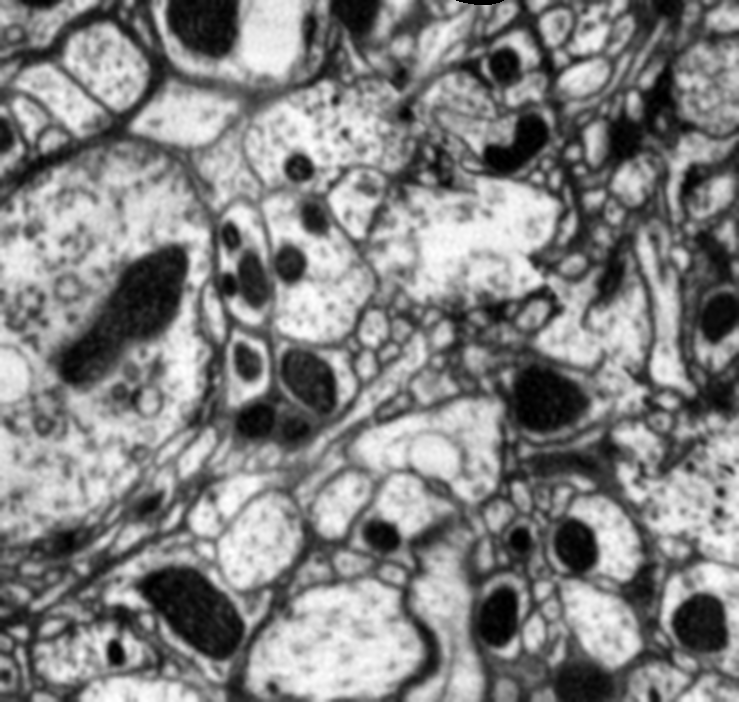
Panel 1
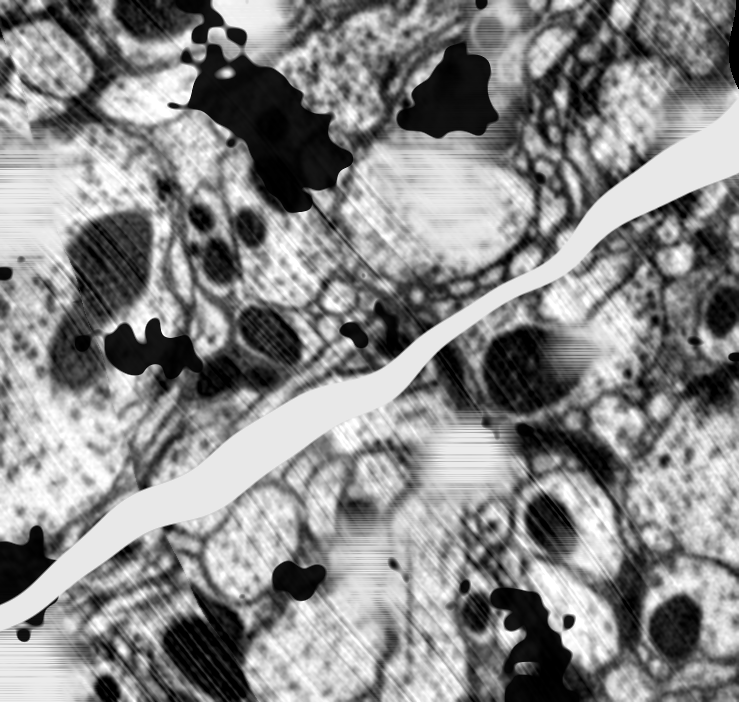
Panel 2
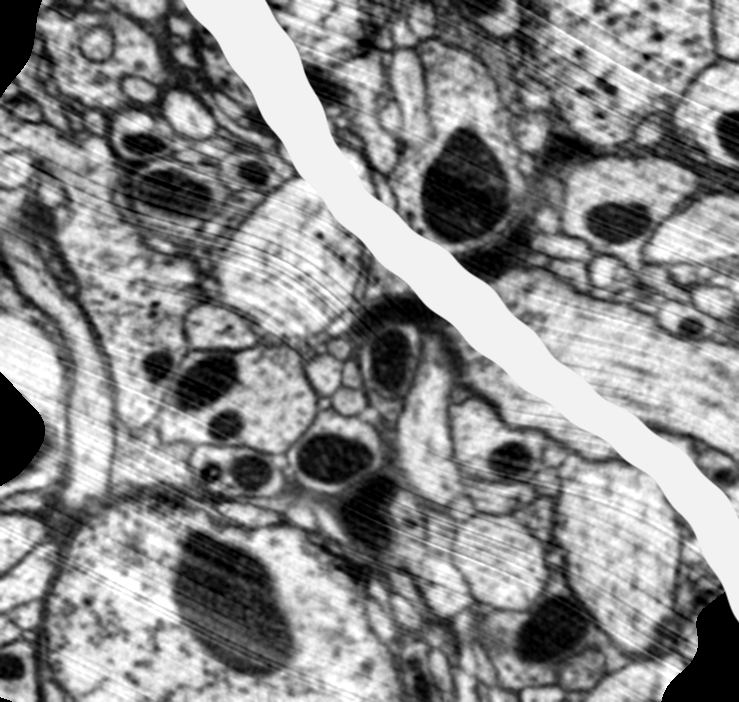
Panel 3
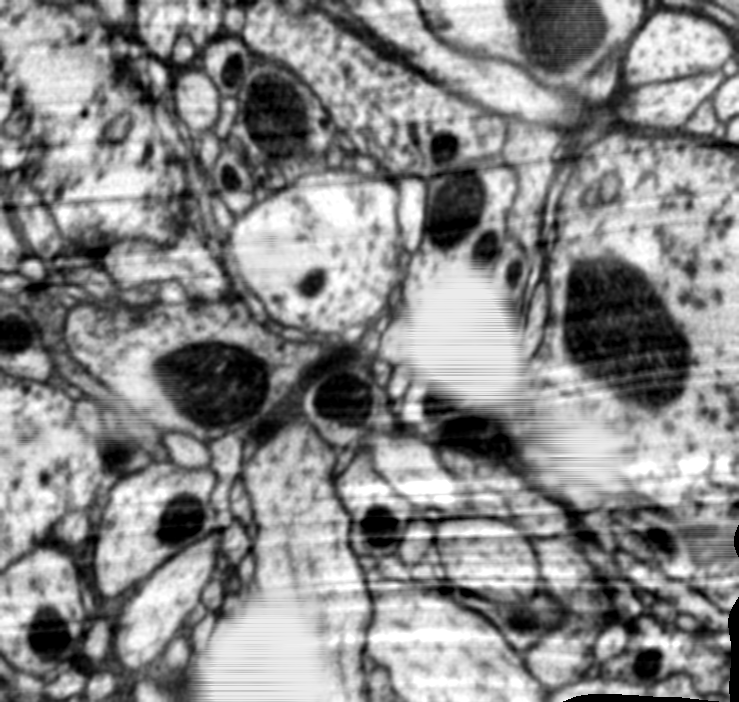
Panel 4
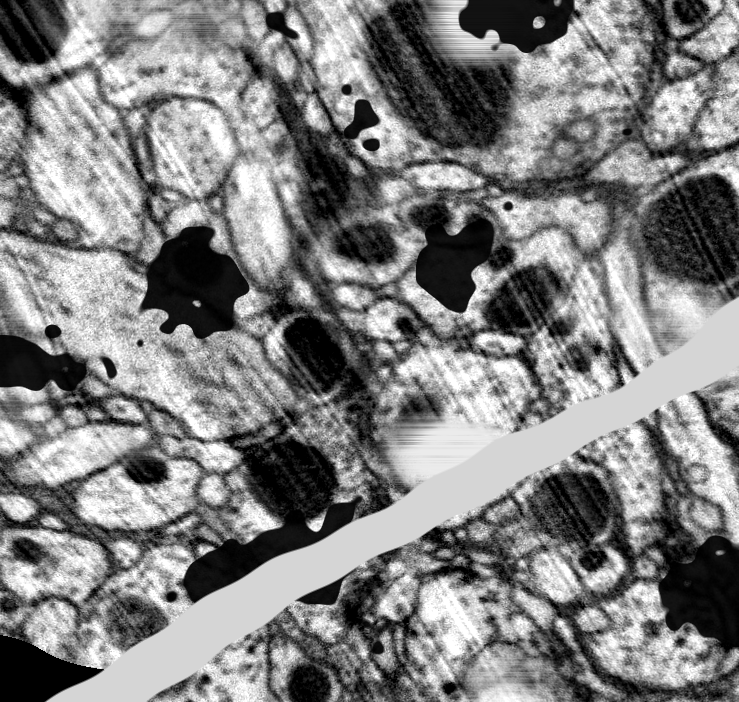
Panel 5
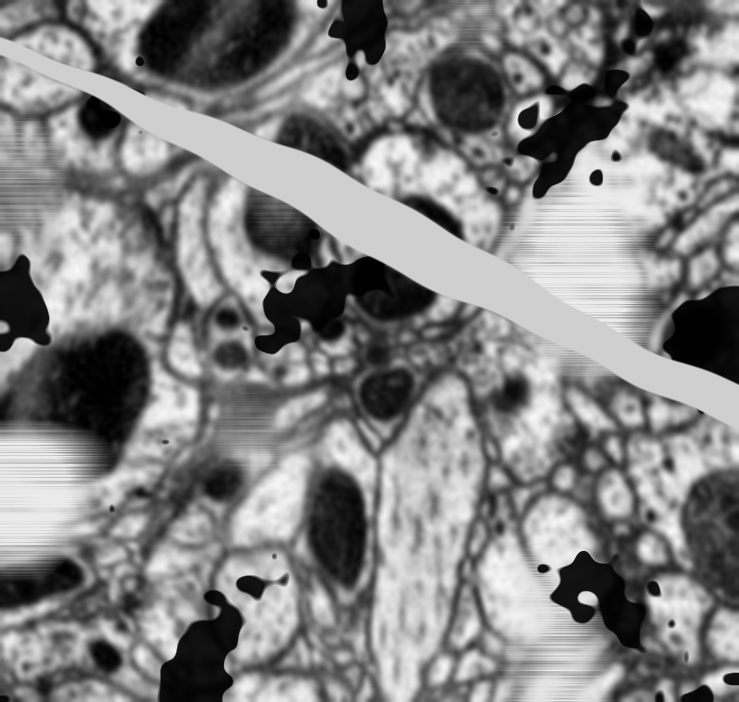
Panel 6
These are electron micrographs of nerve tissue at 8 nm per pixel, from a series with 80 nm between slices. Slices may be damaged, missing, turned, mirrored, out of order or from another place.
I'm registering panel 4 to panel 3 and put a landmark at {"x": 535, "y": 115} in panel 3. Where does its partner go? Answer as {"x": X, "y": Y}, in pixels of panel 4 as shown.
{"x": 103, "y": 415}

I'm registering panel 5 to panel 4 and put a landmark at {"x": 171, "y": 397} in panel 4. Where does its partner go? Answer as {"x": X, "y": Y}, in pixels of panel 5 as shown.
{"x": 269, "y": 511}

